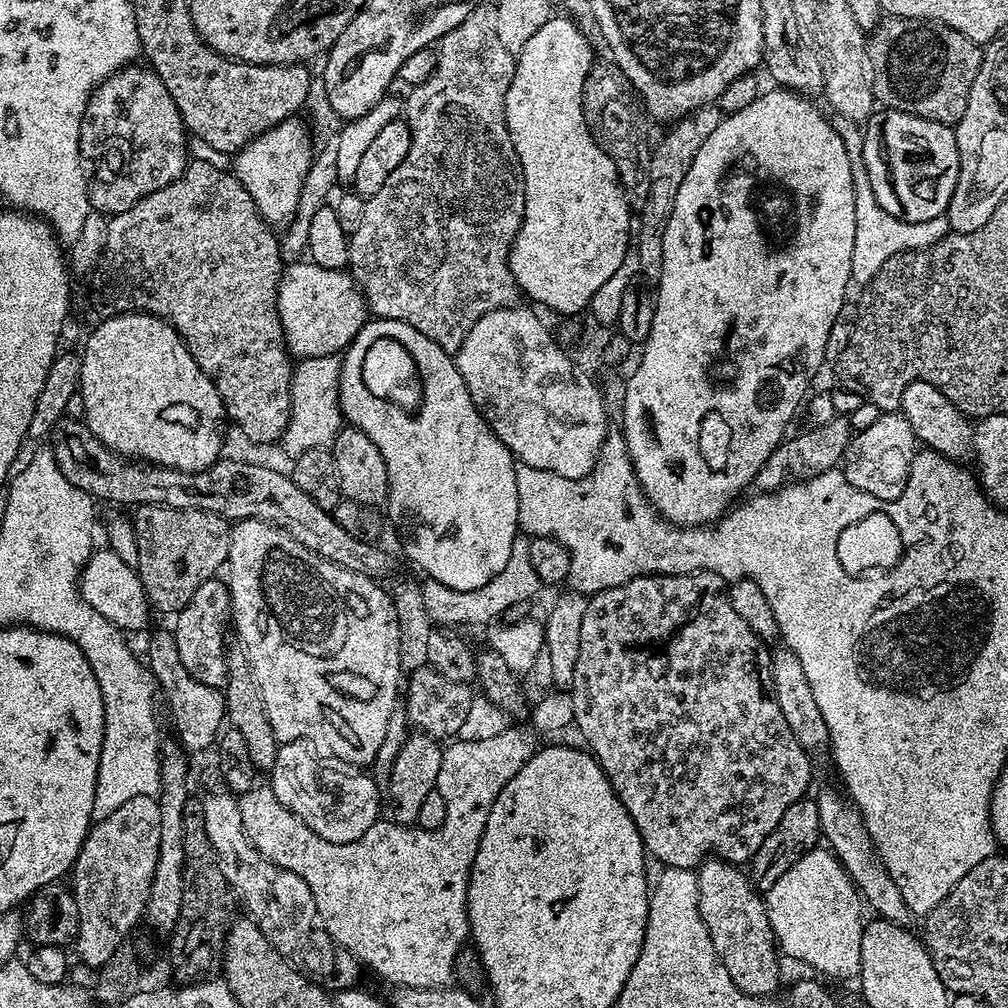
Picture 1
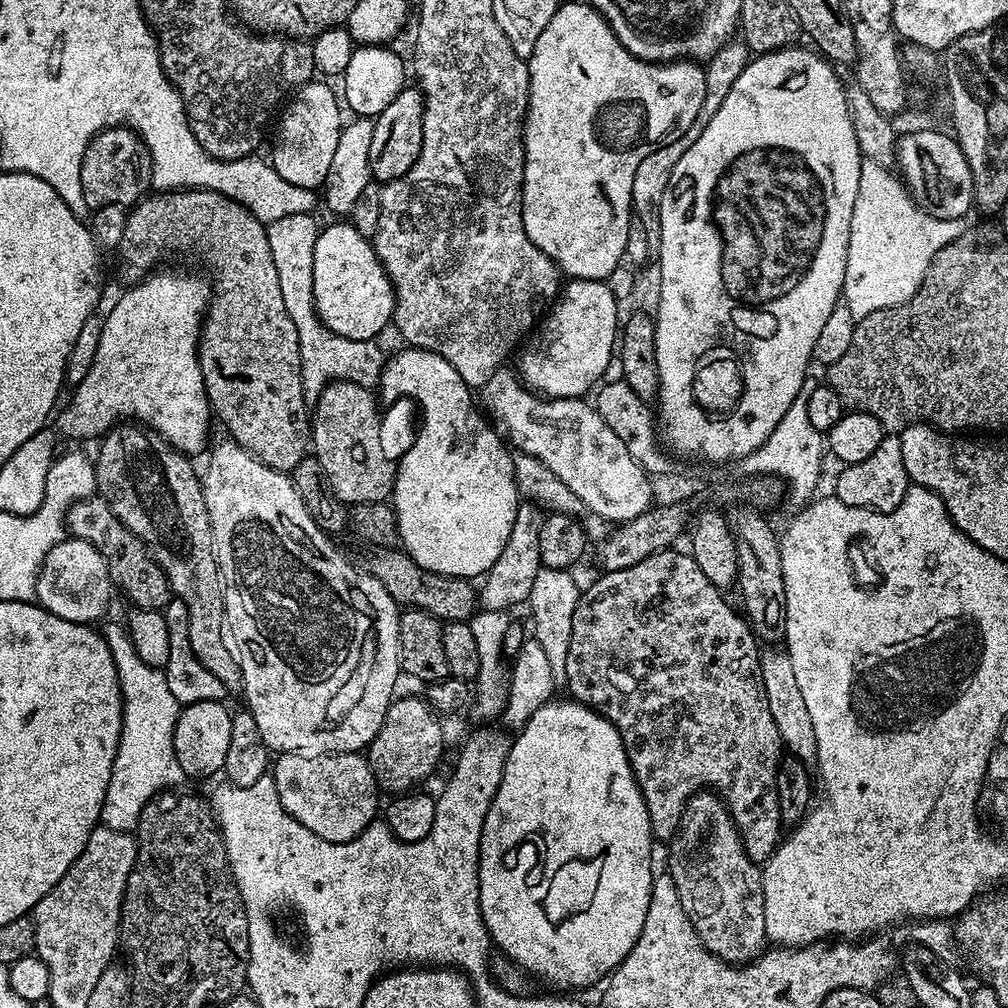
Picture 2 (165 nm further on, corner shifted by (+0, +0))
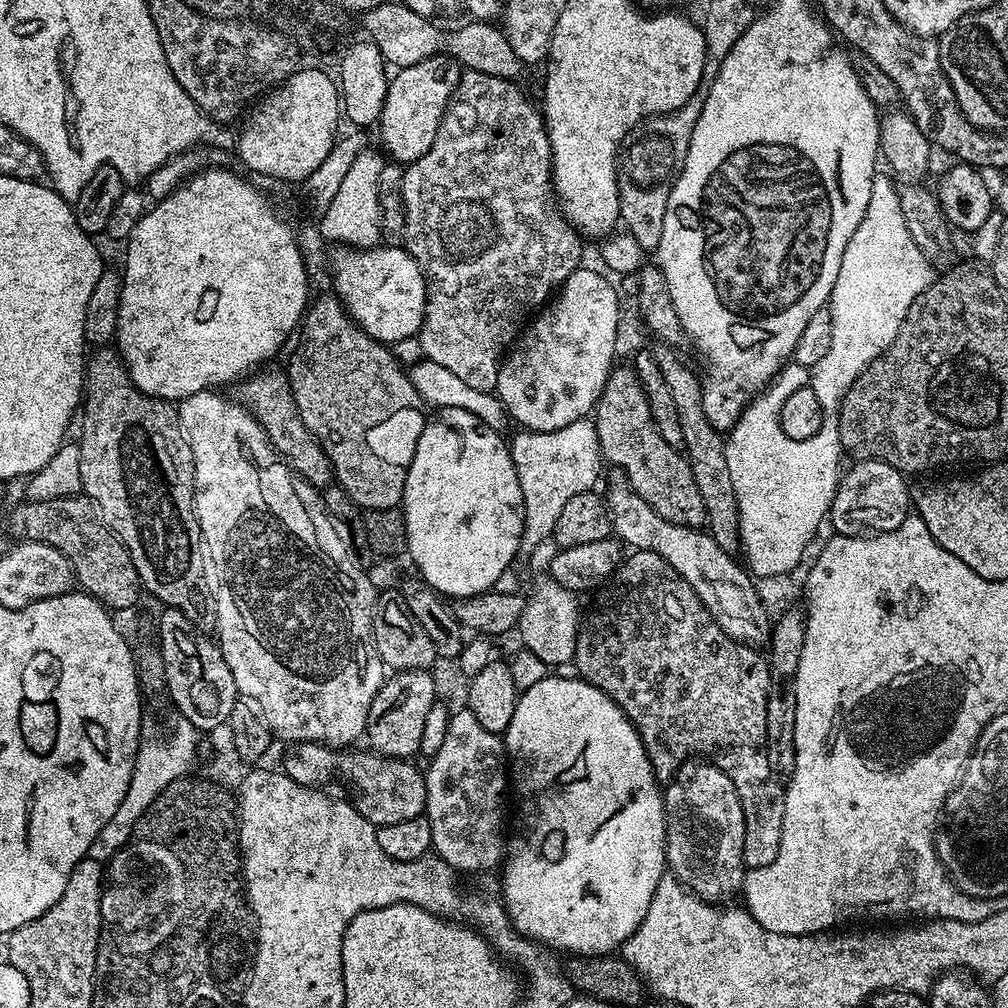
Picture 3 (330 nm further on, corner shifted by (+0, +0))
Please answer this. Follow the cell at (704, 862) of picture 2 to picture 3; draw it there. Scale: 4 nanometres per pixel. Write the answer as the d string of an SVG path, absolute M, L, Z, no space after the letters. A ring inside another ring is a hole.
M709 760L684 761L663 789L666 868L702 900L728 902L744 887L744 815L734 782Z

